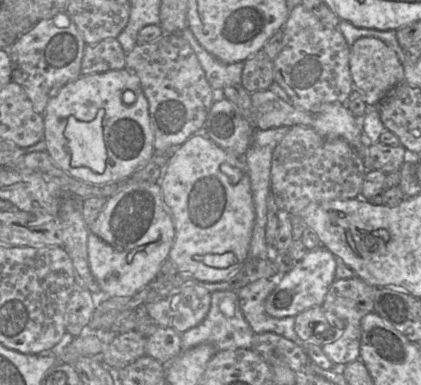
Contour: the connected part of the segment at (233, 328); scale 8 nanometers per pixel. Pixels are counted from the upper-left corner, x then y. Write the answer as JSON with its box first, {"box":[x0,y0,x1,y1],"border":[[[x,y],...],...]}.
{"box":[181,291,253,352],"border":[[[214,291],[211,294],[210,310],[203,321],[181,334],[181,349],[184,352],[203,343],[213,345],[217,351],[251,349],[253,335],[253,330],[242,314],[236,292]]]}

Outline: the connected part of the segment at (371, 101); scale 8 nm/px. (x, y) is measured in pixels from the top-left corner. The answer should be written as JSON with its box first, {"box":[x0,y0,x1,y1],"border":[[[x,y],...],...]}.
{"box":[349,38,404,108],"border":[[[377,38],[356,40],[350,47],[349,65],[354,87],[363,94],[370,108],[377,107],[391,89],[404,82],[404,68],[396,53]]]}

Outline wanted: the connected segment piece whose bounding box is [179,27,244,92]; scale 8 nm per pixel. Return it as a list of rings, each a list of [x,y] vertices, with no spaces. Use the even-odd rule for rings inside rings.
[[[189,27],[184,28],[179,34],[191,45],[209,85],[215,92],[221,92],[230,85],[241,84],[243,62],[220,61],[201,46]]]

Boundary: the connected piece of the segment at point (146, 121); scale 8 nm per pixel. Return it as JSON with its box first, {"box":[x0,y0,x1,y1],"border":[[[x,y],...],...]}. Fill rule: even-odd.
{"box":[43,68,154,185],"border":[[[125,68],[103,73],[81,75],[64,85],[49,100],[43,113],[44,138],[46,152],[52,161],[72,177],[85,183],[104,185],[111,182],[125,182],[133,173],[145,165],[154,154],[154,132],[149,116],[148,101],[145,97],[137,75]],[[126,90],[135,93],[133,103],[123,101]],[[102,108],[105,115],[102,122],[103,139],[107,151],[105,170],[96,173],[87,167],[73,166],[69,160],[69,146],[64,136],[67,118],[74,116],[80,121],[92,121]]]}

